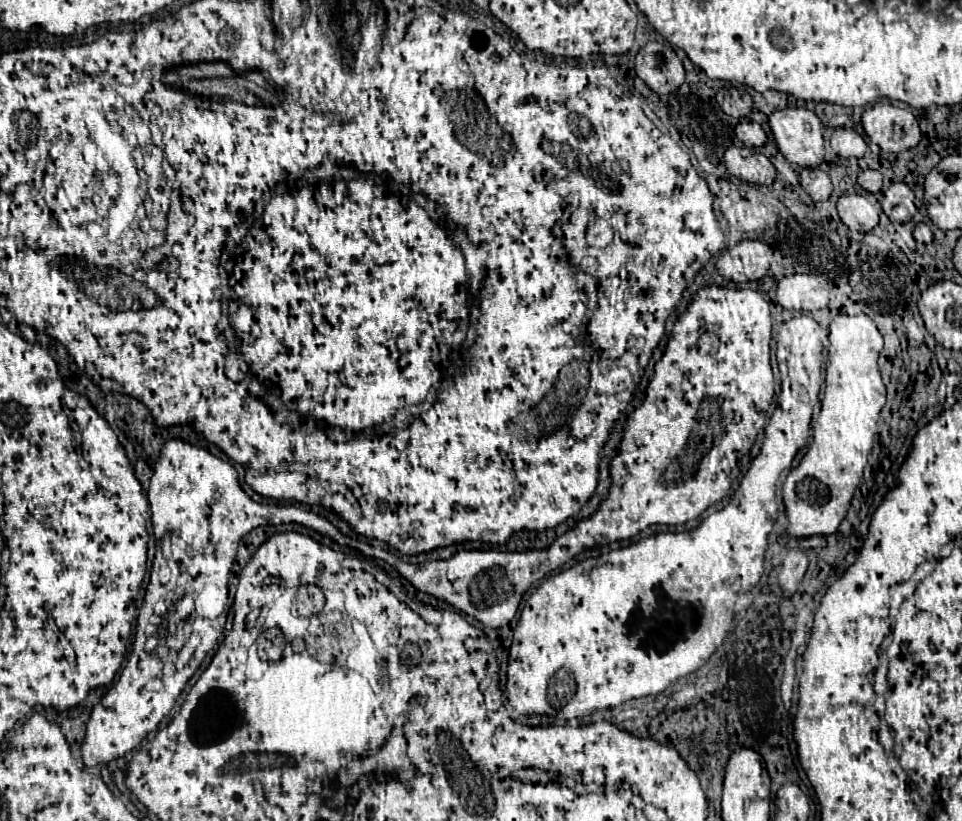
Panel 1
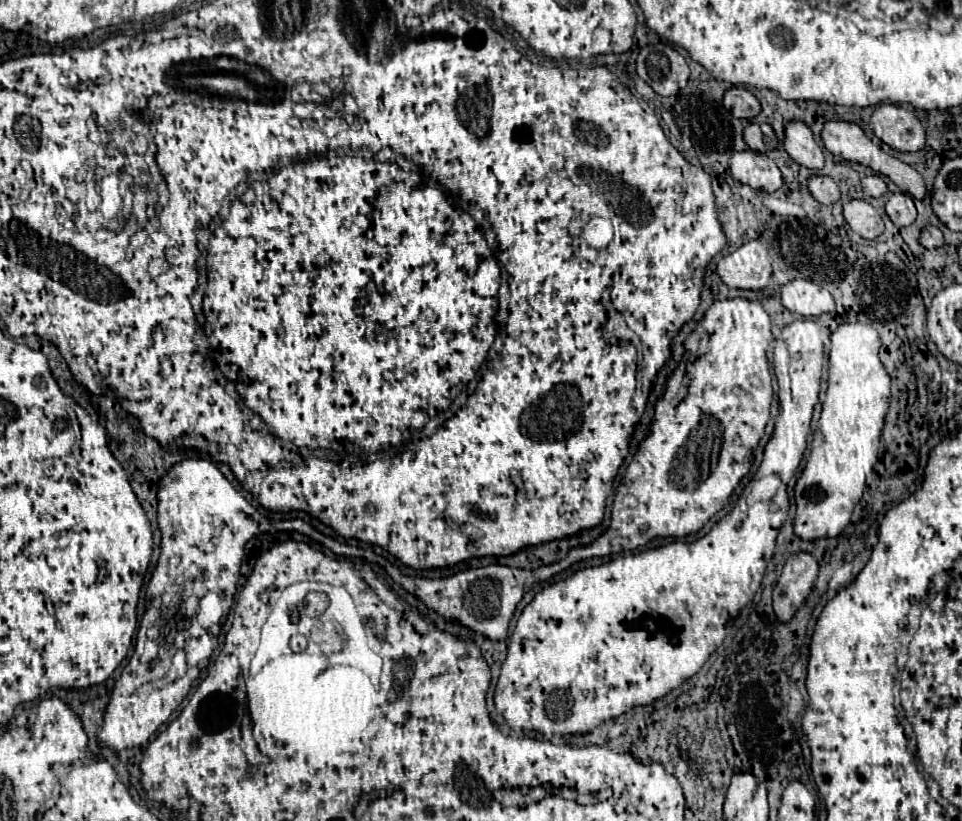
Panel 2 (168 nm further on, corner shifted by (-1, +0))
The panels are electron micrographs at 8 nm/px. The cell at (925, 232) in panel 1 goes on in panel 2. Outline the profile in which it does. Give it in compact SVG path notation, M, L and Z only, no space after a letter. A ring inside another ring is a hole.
M927 225L927 227L923 227L919 241L921 241L923 247L935 249L935 247L941 247L941 245L943 245L943 233L941 233L937 227Z

